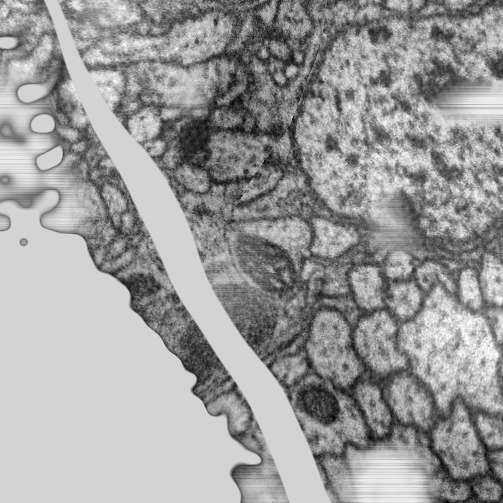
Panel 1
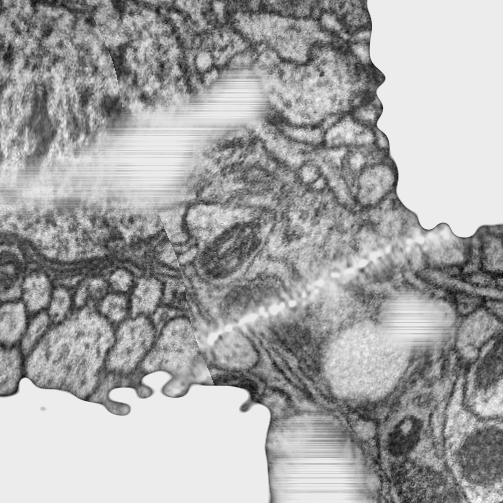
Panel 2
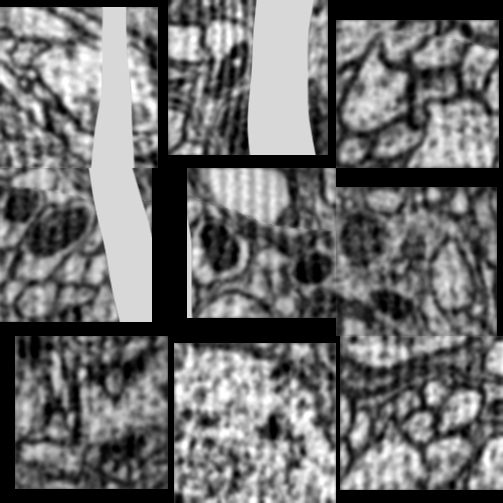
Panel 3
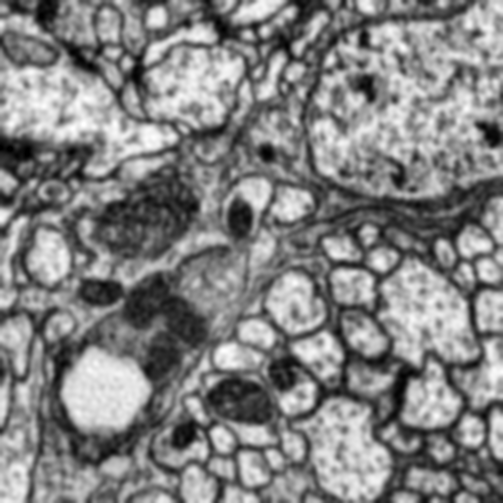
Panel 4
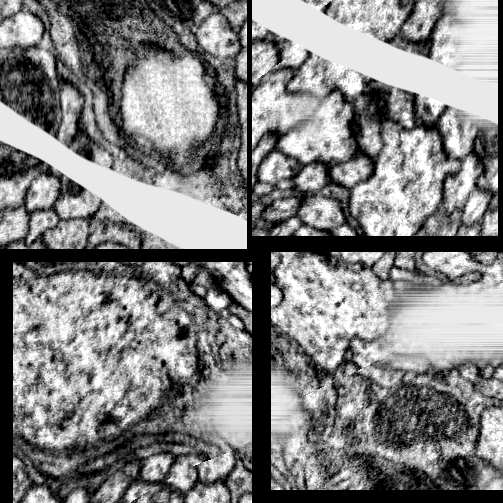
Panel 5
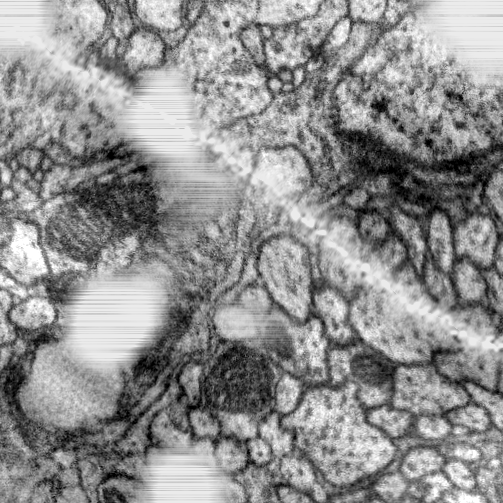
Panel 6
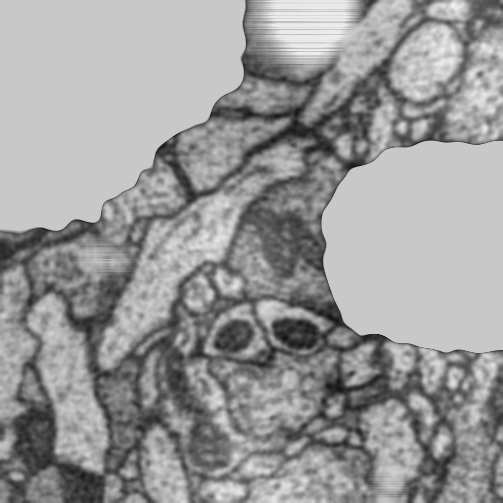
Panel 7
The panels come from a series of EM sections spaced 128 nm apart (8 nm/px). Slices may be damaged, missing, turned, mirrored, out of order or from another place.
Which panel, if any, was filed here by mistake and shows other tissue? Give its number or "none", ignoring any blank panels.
7

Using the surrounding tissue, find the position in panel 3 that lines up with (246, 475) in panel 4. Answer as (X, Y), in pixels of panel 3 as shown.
(51, 298)

